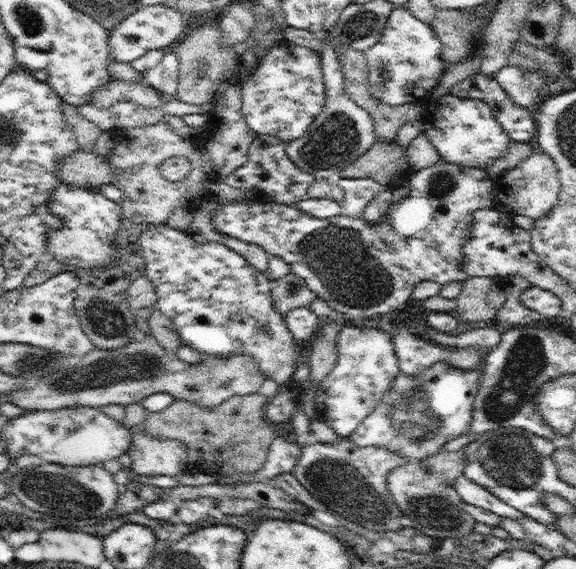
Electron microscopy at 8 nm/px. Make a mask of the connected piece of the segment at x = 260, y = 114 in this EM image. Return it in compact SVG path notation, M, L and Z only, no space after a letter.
M287 40L267 52L259 59L258 68L242 83L241 111L257 135L273 135L289 142L306 133L326 104L321 55Z

